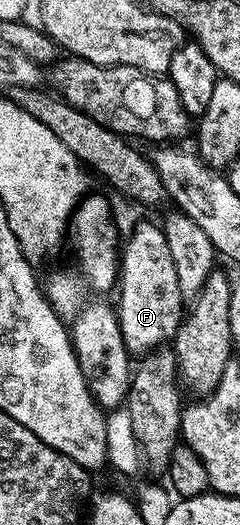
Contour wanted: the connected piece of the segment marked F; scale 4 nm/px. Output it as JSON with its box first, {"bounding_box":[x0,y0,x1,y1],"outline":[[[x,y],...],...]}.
{"bounding_box":[116,222,183,357],"outline":[[[138,222],[128,233],[119,254],[119,291],[116,296],[117,323],[121,326],[125,348],[134,357],[144,357],[168,345],[177,335],[183,319],[183,301],[175,262],[171,262],[171,250],[167,247],[167,238],[161,232],[160,223]]]}

